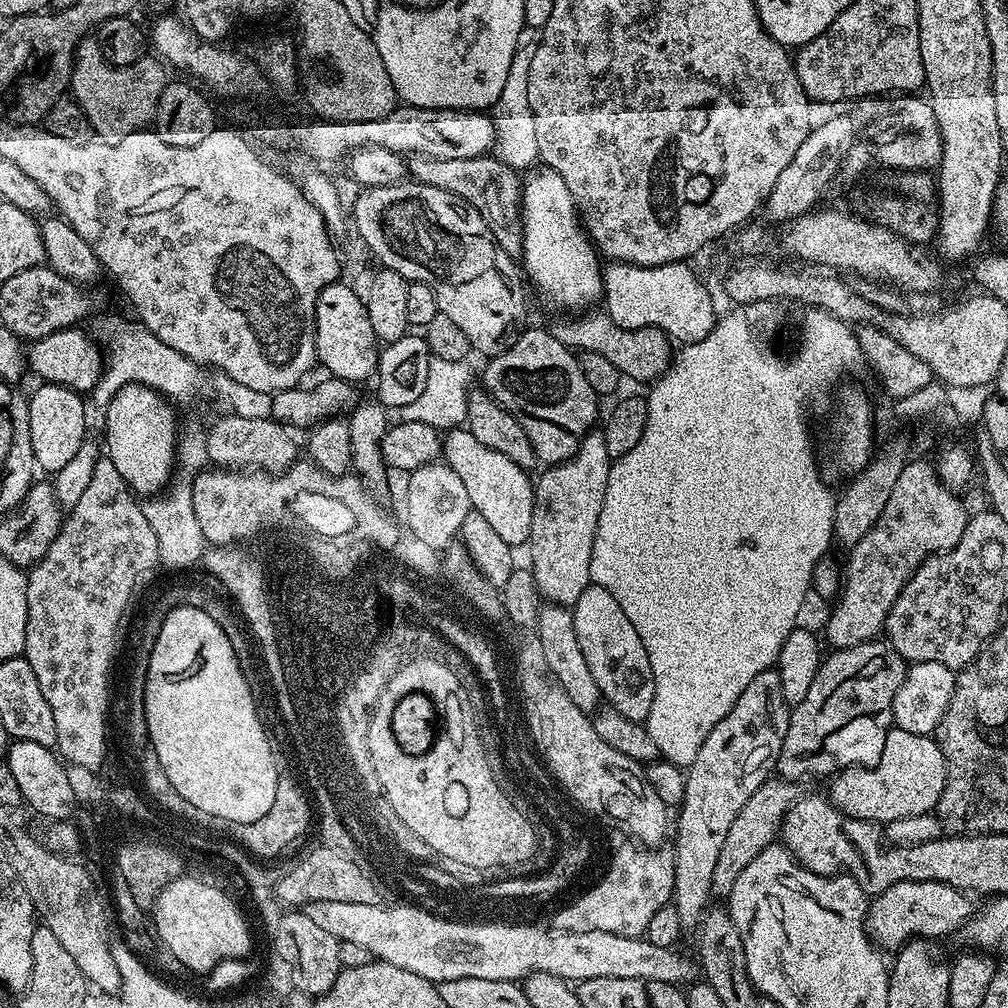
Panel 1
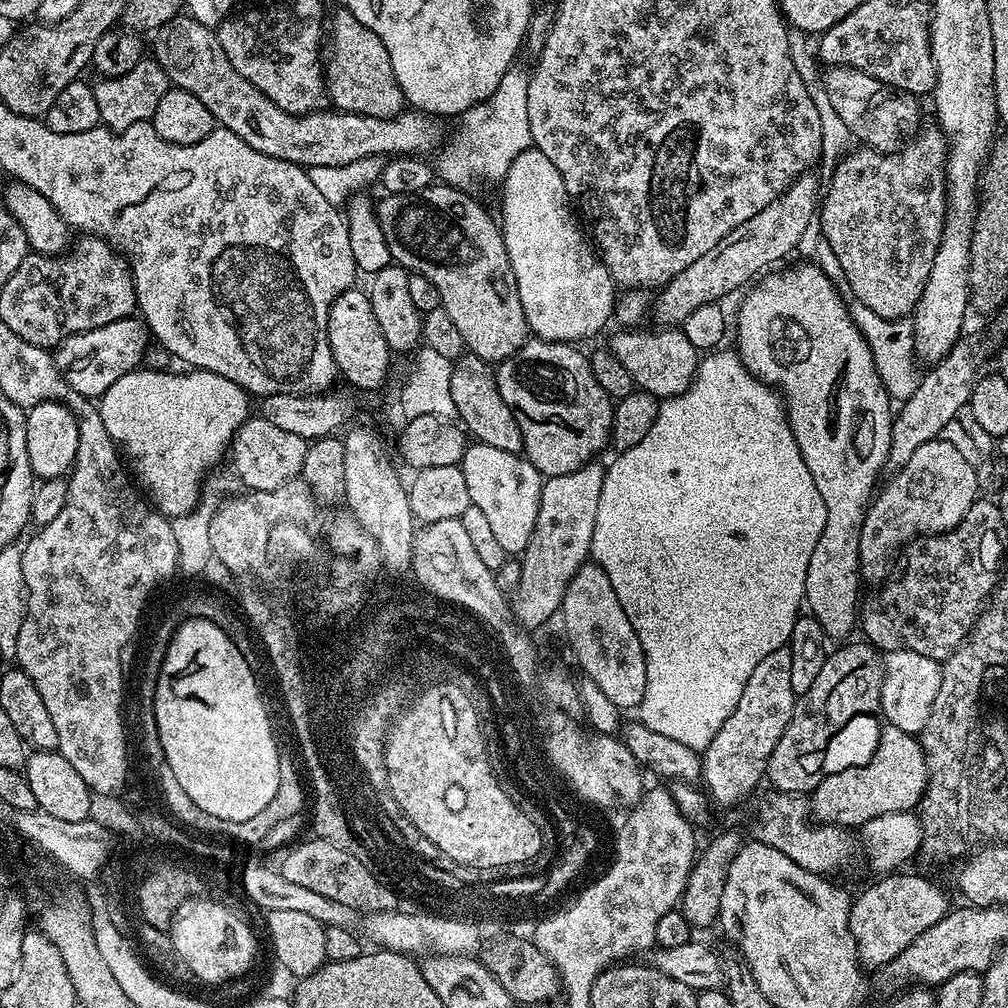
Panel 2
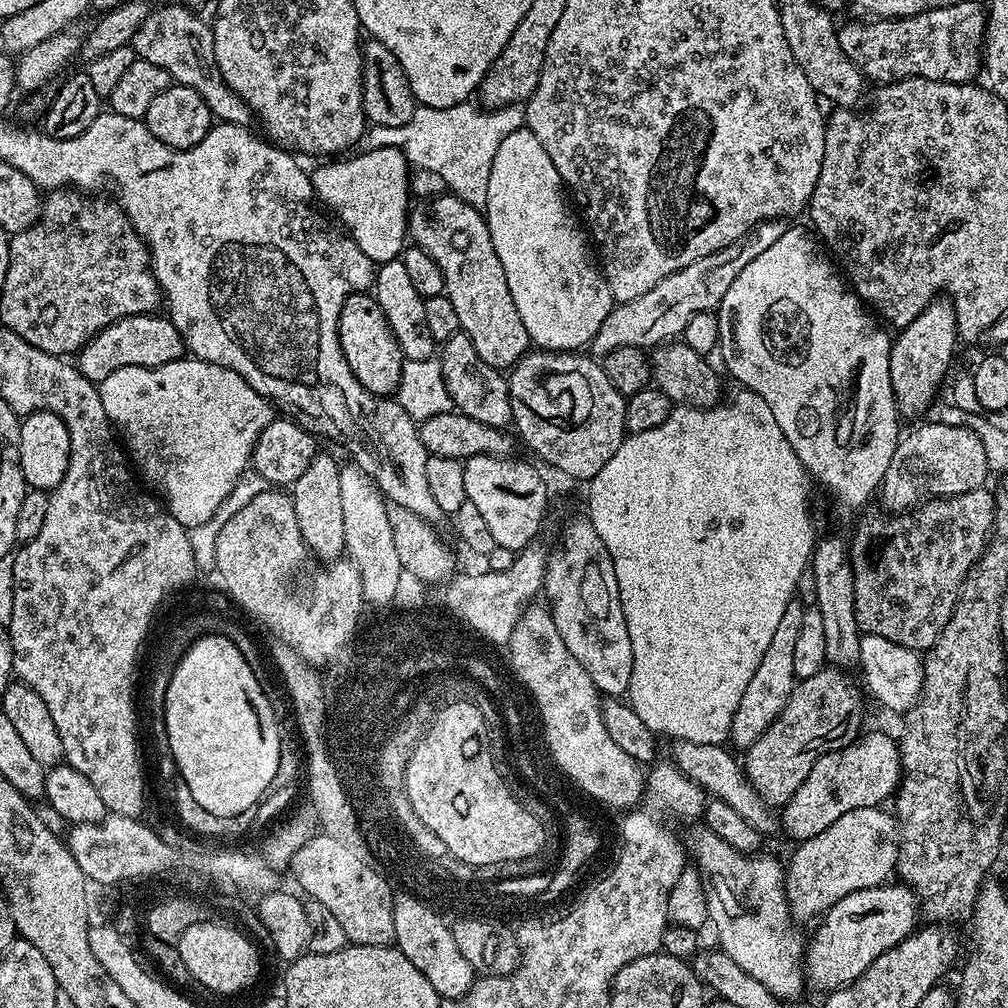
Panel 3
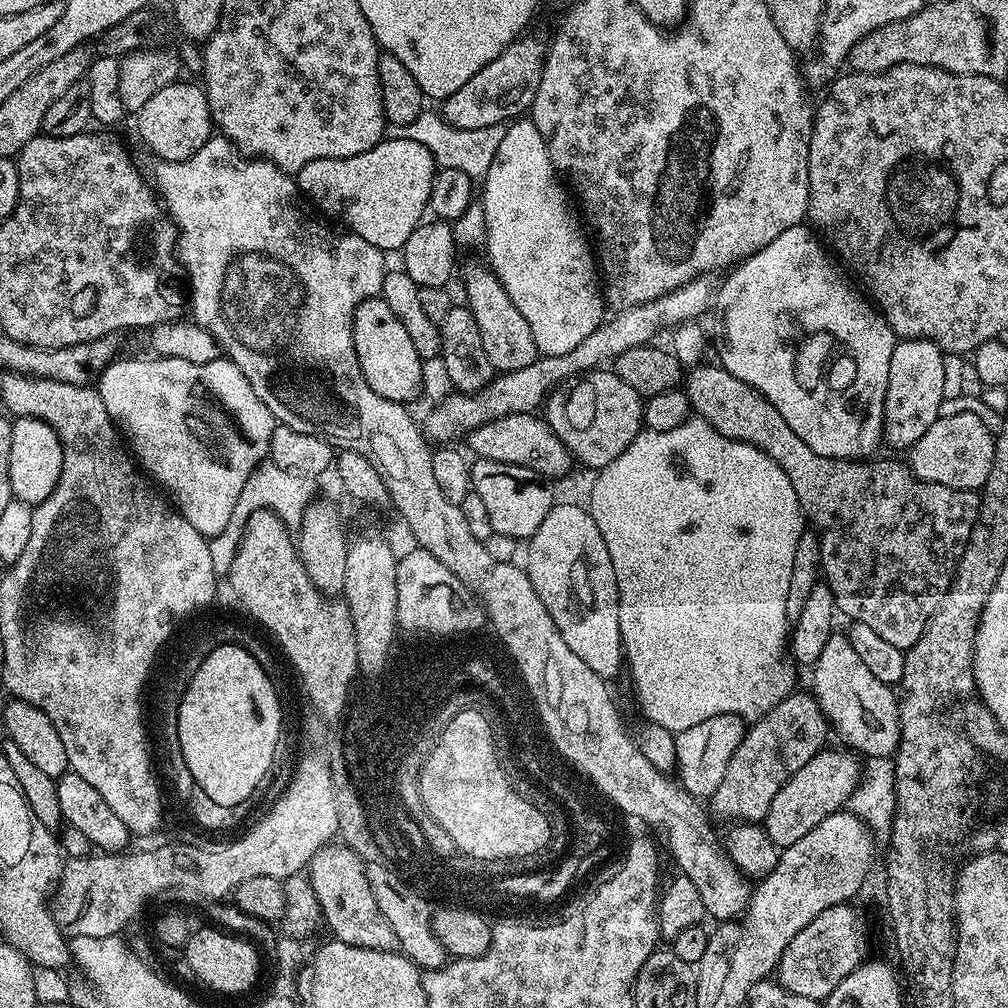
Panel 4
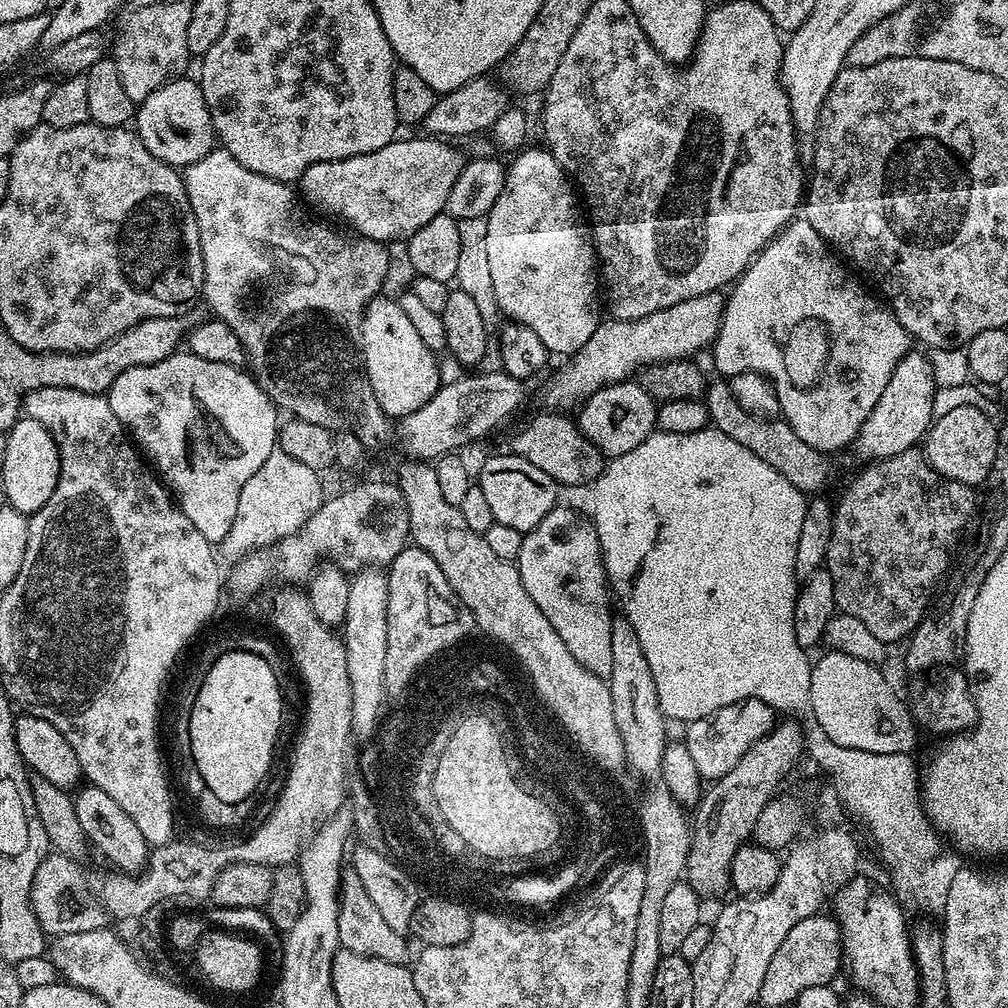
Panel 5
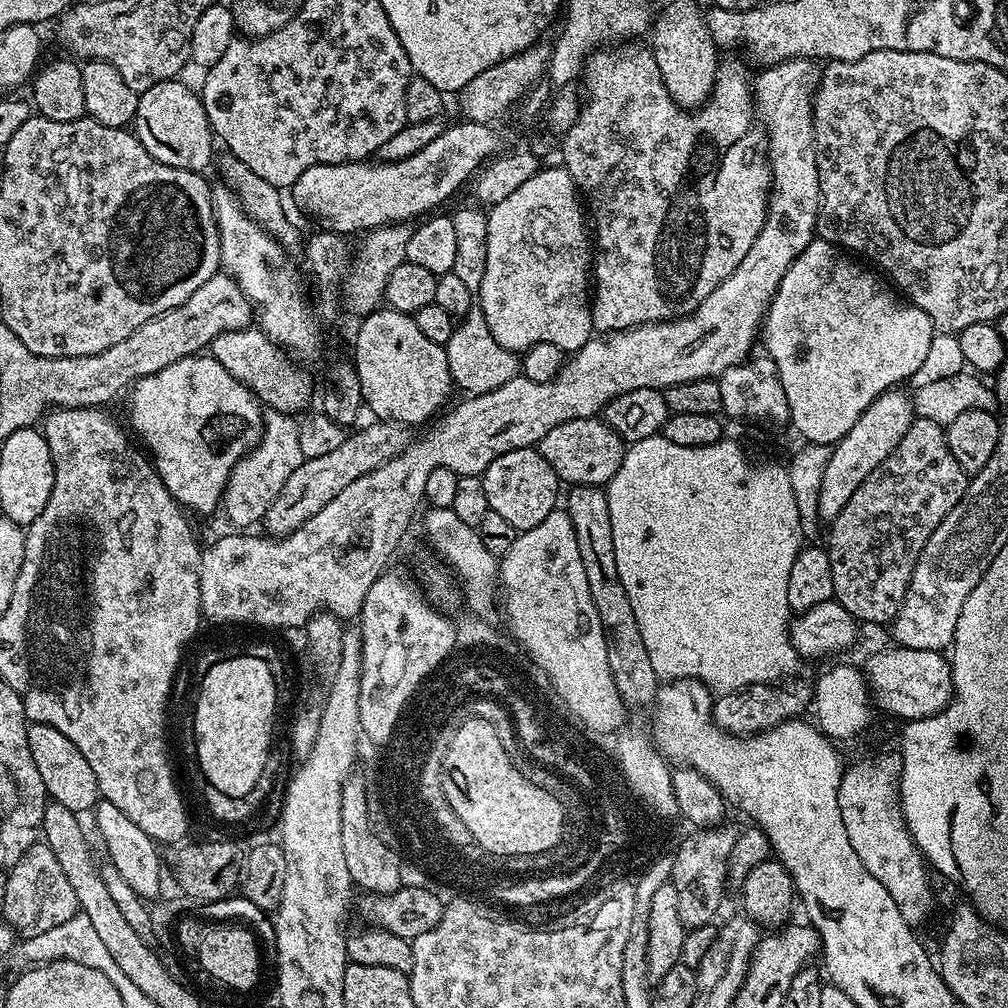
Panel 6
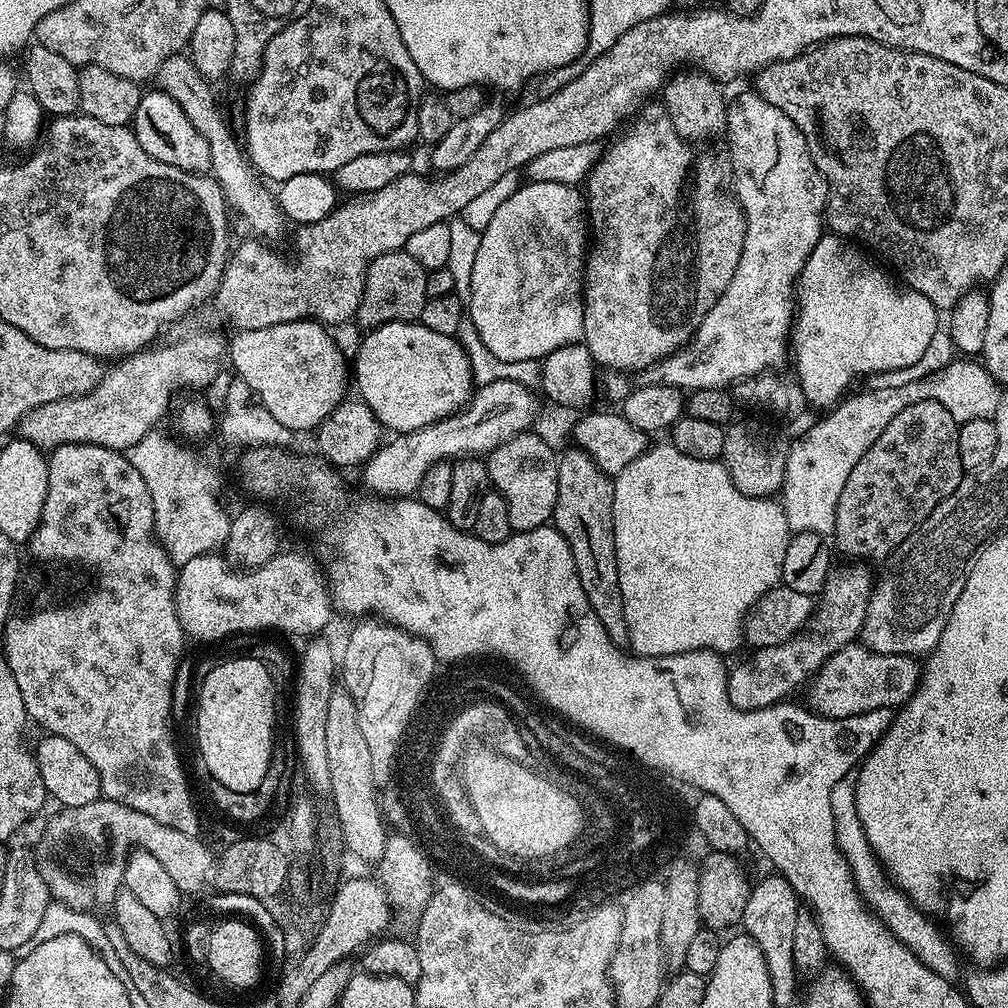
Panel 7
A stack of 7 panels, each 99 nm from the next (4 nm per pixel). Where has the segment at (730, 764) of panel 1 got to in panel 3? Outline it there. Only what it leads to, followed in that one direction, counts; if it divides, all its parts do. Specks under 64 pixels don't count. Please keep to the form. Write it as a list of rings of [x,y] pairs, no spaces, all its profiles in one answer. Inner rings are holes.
[[[800,598],[792,599],[786,606],[778,627],[770,637],[770,646],[766,646],[766,654],[762,654],[762,662],[758,662],[758,670],[754,670],[754,678],[750,678],[746,694],[742,694],[742,702],[738,702],[738,710],[732,719],[730,740],[740,750],[747,750],[772,725],[774,718],[782,714],[786,702],[792,697],[792,690],[798,683],[794,674],[794,646],[798,639],[798,630],[802,627],[805,607],[805,601],[800,601]]]

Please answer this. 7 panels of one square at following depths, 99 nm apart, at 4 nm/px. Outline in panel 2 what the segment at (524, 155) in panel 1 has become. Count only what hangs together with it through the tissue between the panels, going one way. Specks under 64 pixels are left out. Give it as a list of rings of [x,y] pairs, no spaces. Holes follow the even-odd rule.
[[[509,68],[490,98],[461,113],[454,134],[449,135],[434,162],[435,173],[445,185],[468,190],[472,184],[484,180],[499,183],[514,158],[533,145],[526,107],[529,73],[519,68]]]

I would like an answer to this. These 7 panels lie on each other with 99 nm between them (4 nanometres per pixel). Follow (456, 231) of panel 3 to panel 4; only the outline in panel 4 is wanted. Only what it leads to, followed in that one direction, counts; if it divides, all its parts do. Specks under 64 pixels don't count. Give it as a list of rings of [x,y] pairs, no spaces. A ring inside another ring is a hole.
[[[483,267],[465,274],[464,296],[468,299],[466,307],[474,314],[474,322],[478,322],[478,330],[482,333],[482,350],[486,350],[488,367],[500,374],[525,369],[538,357],[534,334],[530,334],[526,318],[522,318],[518,306],[510,302],[510,294],[506,294],[495,272],[491,267]]]

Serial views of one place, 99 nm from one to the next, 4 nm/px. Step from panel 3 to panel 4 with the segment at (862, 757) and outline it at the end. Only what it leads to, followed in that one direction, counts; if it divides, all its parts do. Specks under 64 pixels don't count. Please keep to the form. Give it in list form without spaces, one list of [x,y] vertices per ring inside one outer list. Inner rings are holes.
[[[821,750],[778,794],[774,794],[774,802],[770,802],[770,810],[762,821],[766,834],[776,843],[777,848],[783,850],[794,846],[798,838],[810,834],[822,818],[830,818],[830,814],[841,811],[847,805],[851,794],[861,784],[862,760],[855,751],[828,752]],[[861,763],[861,766],[860,766]]]

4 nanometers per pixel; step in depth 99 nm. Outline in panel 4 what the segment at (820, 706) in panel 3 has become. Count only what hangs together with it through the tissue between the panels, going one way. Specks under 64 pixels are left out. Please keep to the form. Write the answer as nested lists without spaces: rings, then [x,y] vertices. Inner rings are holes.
[[[811,694],[788,696],[782,702],[778,702],[778,706],[763,713],[756,722],[753,728],[751,725],[745,731],[738,750],[734,750],[730,758],[730,766],[726,766],[726,774],[722,778],[722,783],[719,784],[718,790],[714,790],[710,798],[710,812],[713,817],[721,816],[722,819],[728,820],[727,822],[745,824],[764,821],[770,810],[770,802],[774,802],[774,794],[778,794],[778,790],[782,790],[782,786],[786,786],[786,782],[790,782],[790,778],[794,778],[794,774],[798,774],[798,770],[802,770],[802,766],[806,766],[810,758],[814,758],[821,752],[827,745],[824,743],[828,740],[828,732],[830,736],[828,719],[824,717],[824,711],[820,709],[816,697]]]

